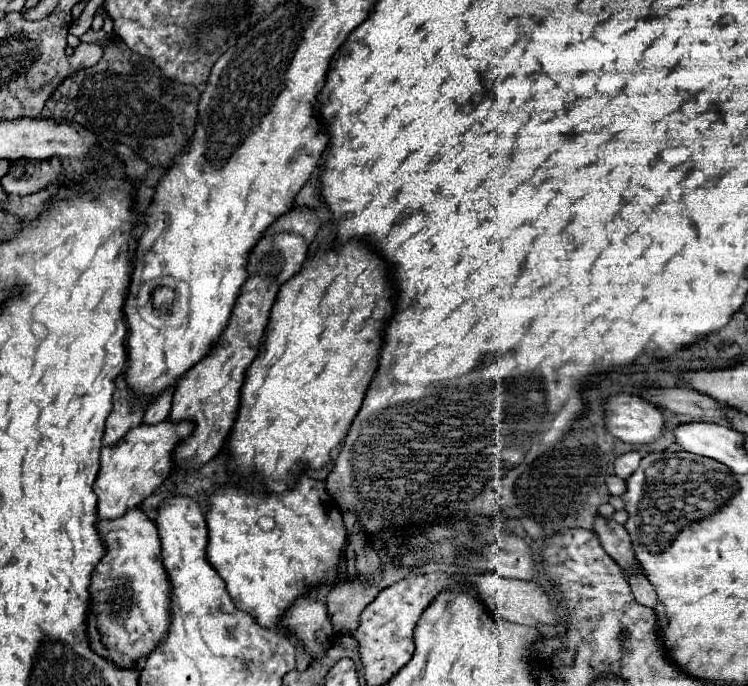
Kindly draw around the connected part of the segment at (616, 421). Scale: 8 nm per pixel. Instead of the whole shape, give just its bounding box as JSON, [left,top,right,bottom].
[604,394,664,444]

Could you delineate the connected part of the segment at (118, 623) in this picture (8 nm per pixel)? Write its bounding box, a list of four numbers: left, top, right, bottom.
[88,508,170,668]

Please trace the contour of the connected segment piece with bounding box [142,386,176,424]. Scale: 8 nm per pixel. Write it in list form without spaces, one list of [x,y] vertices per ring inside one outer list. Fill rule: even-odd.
[[[170,386],[166,392],[162,392],[160,396],[154,398],[154,402],[148,406],[148,412],[146,412],[146,416],[144,416],[142,422],[146,422],[146,424],[156,422],[156,424],[158,424],[158,422],[162,422],[162,420],[168,418],[168,414],[170,414],[170,406],[172,406],[172,394],[174,394],[174,388],[176,388],[176,386]]]

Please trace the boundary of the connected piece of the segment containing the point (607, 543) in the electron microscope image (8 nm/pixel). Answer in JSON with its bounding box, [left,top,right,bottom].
[594,514,638,568]

